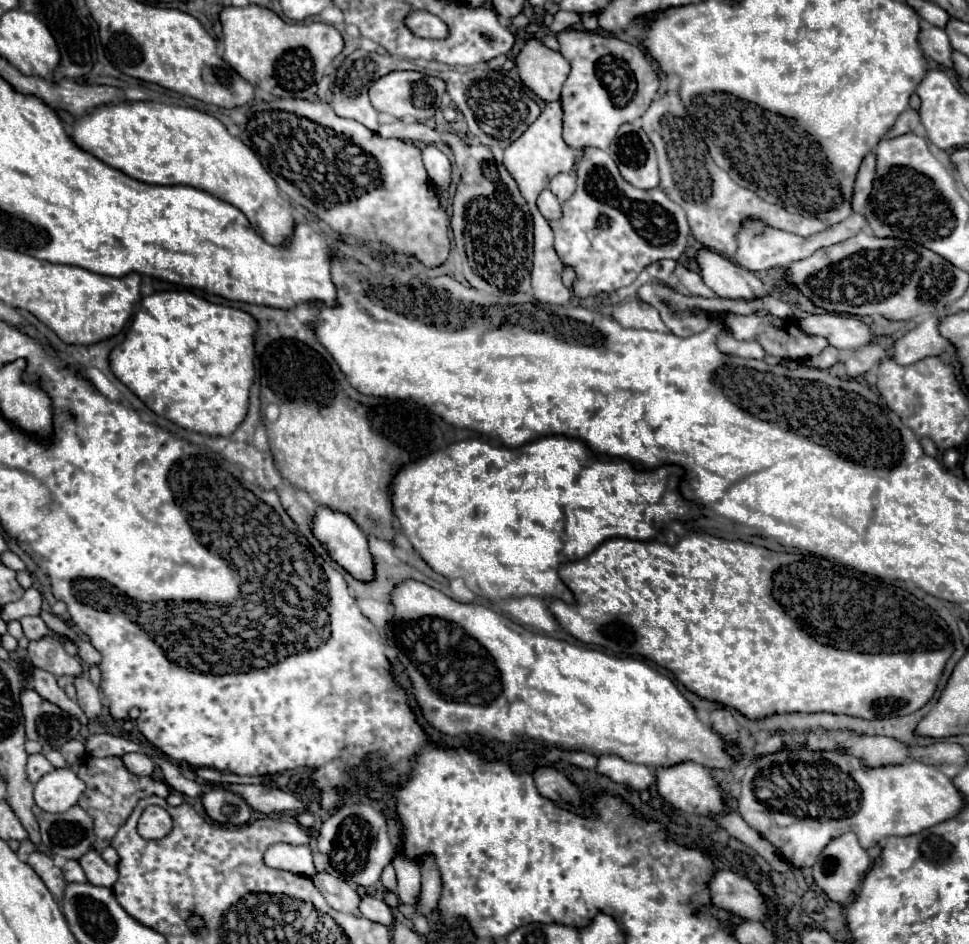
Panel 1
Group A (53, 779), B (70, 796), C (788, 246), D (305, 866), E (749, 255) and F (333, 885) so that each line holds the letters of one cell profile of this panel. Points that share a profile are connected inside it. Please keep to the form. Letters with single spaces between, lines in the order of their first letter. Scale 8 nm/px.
A B
C E
D
F

